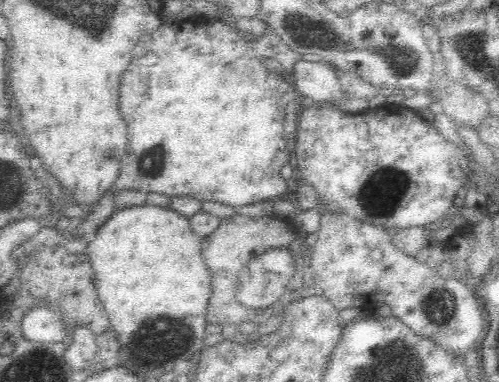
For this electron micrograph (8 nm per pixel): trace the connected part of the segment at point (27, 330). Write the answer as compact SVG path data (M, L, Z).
M44 306L29 310L22 319L21 327L29 340L58 342L65 336L60 317Z

